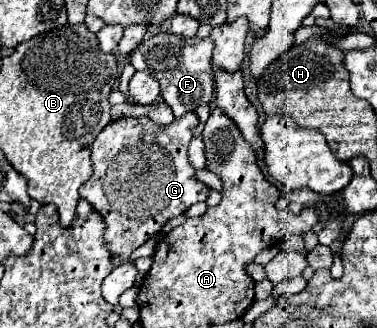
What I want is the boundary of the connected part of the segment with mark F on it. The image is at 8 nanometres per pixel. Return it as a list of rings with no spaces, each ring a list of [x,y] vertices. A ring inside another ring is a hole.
[[[158,32],[158,34],[152,34],[136,48],[136,52],[130,56],[130,64],[136,70],[152,74],[160,82],[164,102],[172,108],[174,116],[178,118],[186,112],[194,112],[196,106],[210,104],[214,96],[214,76],[210,66],[212,50],[214,50],[214,44],[210,38],[204,38],[204,40],[198,38],[198,44],[196,44],[196,40],[180,40],[180,36]],[[162,62],[178,62],[178,64],[166,68],[162,66]]]

